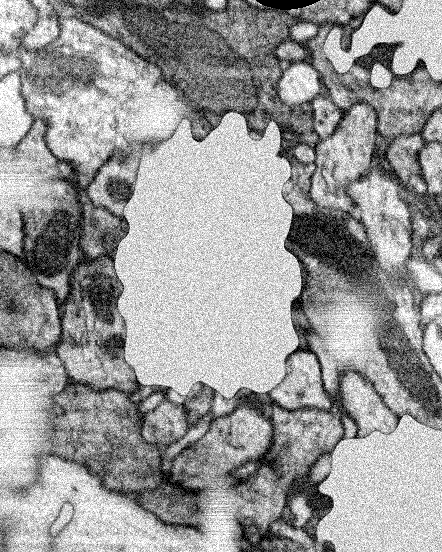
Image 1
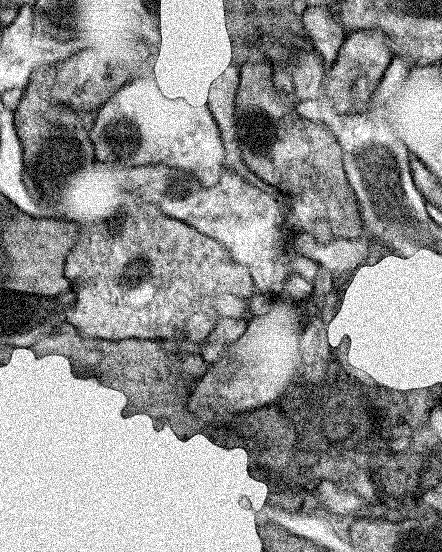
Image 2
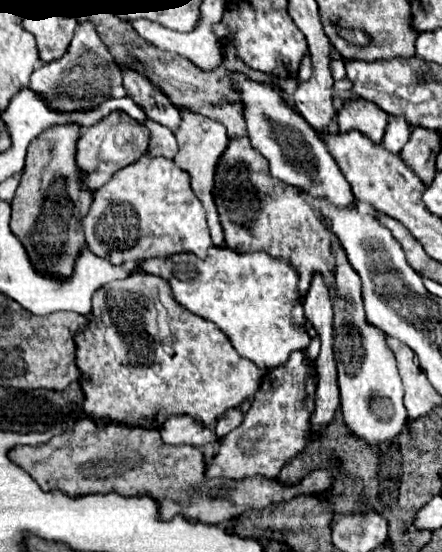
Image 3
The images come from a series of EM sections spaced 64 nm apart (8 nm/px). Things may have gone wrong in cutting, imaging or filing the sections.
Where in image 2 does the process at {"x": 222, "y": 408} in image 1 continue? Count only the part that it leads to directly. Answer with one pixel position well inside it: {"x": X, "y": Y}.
{"x": 212, "y": 353}

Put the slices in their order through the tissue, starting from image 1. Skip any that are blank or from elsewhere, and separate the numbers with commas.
1, 2, 3

